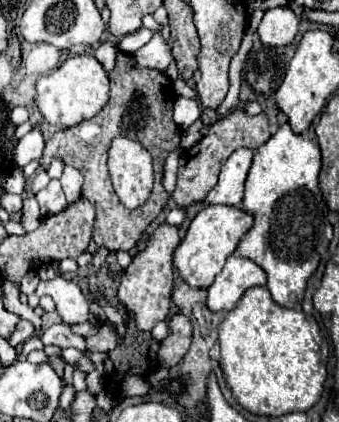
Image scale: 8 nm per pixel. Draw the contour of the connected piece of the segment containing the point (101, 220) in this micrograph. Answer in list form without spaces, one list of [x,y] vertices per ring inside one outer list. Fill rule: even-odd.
[[[117,52],[115,68],[109,72],[109,82],[111,82],[111,96],[109,96],[107,106],[97,116],[85,120],[83,124],[55,132],[51,140],[45,144],[45,152],[39,158],[39,166],[47,170],[51,160],[59,158],[63,164],[71,164],[77,170],[81,170],[81,174],[85,176],[83,196],[97,210],[93,240],[101,248],[119,252],[119,250],[131,250],[139,242],[145,228],[157,218],[157,214],[167,204],[169,196],[161,184],[161,172],[163,172],[163,162],[167,154],[179,146],[181,130],[175,126],[175,122],[169,122],[173,98],[169,92],[169,78],[163,72],[141,68],[133,56],[125,52]],[[115,136],[127,136],[127,138],[141,142],[143,148],[147,148],[155,160],[153,162],[153,168],[155,168],[153,194],[143,206],[135,210],[129,210],[119,202],[109,180],[107,148]]]

